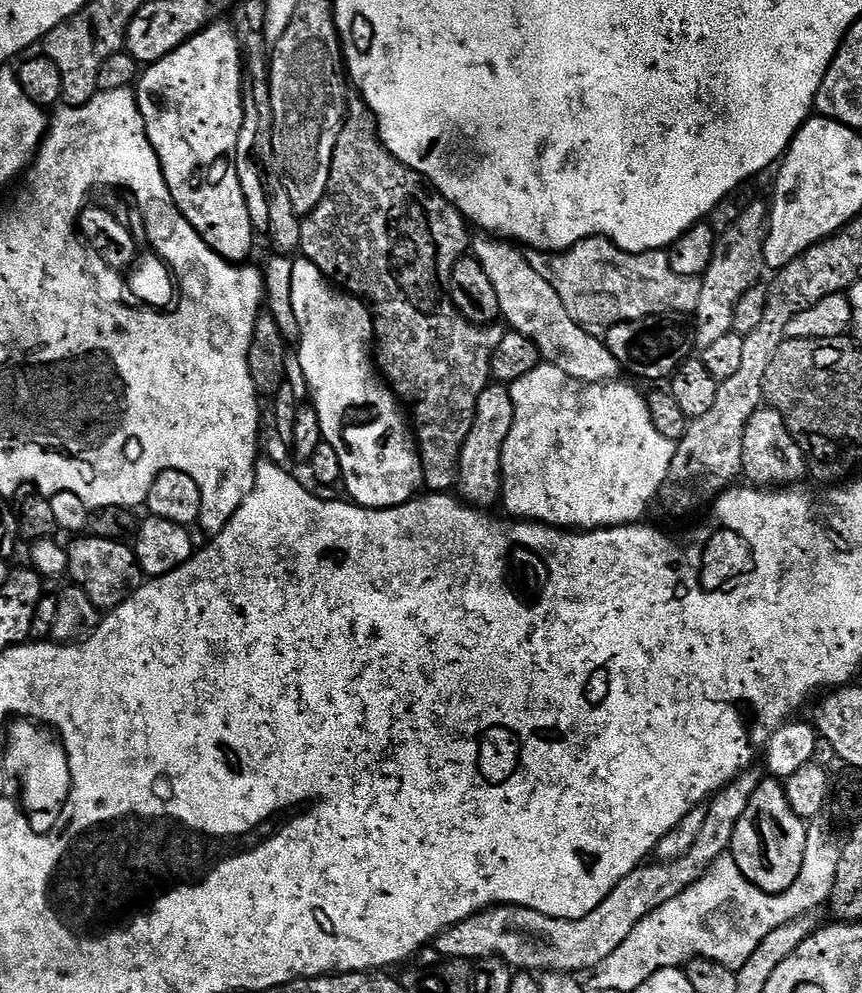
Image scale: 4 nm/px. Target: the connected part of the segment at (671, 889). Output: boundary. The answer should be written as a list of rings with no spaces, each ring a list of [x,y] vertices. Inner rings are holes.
[[[752,771],[741,772],[736,779],[731,780],[725,788],[721,788],[712,797],[704,812],[702,831],[698,833],[698,839],[695,840],[694,846],[690,846],[690,850],[682,858],[674,858],[663,862],[648,862],[635,868],[633,872],[626,874],[626,878],[622,878],[618,882],[618,886],[614,886],[614,890],[610,890],[606,899],[590,914],[586,914],[577,920],[563,920],[546,914],[538,914],[538,910],[530,910],[529,908],[493,906],[484,909],[477,916],[466,918],[455,924],[454,927],[445,930],[441,936],[436,937],[434,949],[436,948],[438,955],[444,956],[440,958],[447,958],[452,962],[461,962],[460,960],[479,962],[495,958],[504,961],[513,970],[533,974],[546,972],[591,973],[602,962],[606,962],[606,958],[610,958],[610,954],[614,954],[614,950],[618,950],[618,946],[622,946],[622,942],[626,942],[630,930],[634,930],[634,926],[638,922],[642,922],[644,918],[654,910],[658,910],[660,906],[666,906],[666,902],[670,902],[670,898],[678,898],[678,894],[682,894],[687,888],[694,886],[694,882],[698,882],[698,878],[702,878],[702,874],[706,874],[706,870],[710,870],[710,866],[714,866],[716,859],[725,855],[731,849],[734,830],[738,826],[738,818],[742,818],[743,811],[750,803],[750,798],[754,798],[754,790],[758,790],[762,779],[761,773]]]

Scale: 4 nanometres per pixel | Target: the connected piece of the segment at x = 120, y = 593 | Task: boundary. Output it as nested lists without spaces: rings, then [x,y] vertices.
[[[91,534],[81,535],[73,540],[76,541],[67,545],[67,575],[72,576],[71,583],[75,587],[86,590],[86,598],[94,602],[101,614],[107,614],[122,606],[126,598],[130,598],[139,590],[142,573],[136,561],[135,551],[125,541],[107,540]]]

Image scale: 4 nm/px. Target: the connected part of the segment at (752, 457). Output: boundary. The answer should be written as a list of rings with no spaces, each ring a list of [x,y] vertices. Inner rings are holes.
[[[762,406],[752,415],[750,422],[746,422],[746,434],[742,434],[740,470],[749,485],[765,490],[784,490],[803,481],[800,479],[806,476],[808,464],[778,410]]]

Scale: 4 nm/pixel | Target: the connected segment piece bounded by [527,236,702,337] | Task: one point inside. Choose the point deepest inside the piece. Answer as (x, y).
(601, 286)

